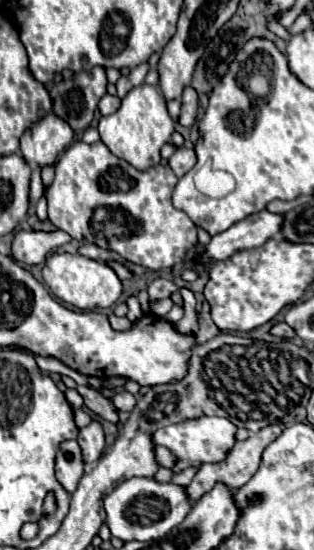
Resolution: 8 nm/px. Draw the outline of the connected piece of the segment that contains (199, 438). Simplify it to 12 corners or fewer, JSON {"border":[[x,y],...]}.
{"border":[[226,417],[186,419],[152,433],[174,473],[220,463],[236,443]]}

